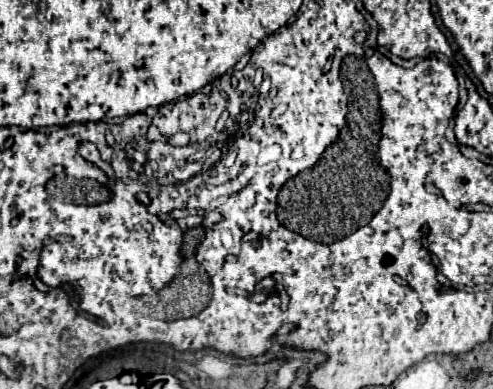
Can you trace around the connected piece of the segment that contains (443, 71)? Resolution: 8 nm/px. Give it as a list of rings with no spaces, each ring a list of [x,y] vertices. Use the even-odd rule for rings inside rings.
[[[376,51],[372,56],[366,58],[366,64],[370,72],[376,78],[376,90],[380,94],[382,102],[382,122],[400,122],[402,126],[412,124],[412,116],[416,116],[414,124],[422,128],[428,128],[430,116],[434,116],[434,122],[442,122],[444,118],[450,122],[454,116],[456,104],[459,101],[459,84],[452,72],[452,68],[444,62],[440,62],[435,56],[421,60],[414,68],[402,68],[396,66],[390,58],[386,58],[381,52]],[[380,84],[380,86],[378,86]]]

